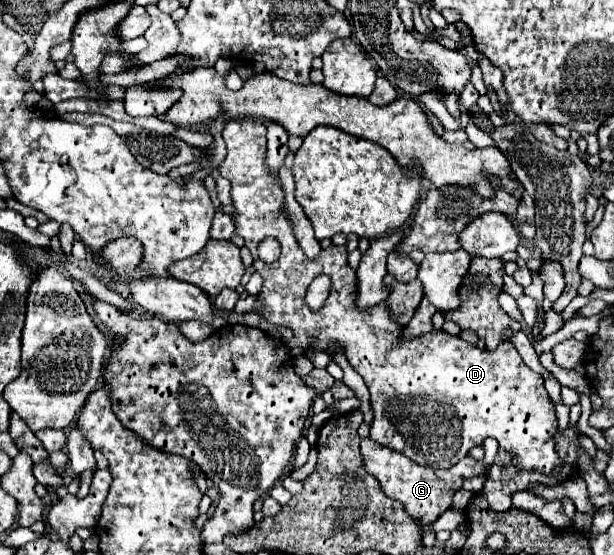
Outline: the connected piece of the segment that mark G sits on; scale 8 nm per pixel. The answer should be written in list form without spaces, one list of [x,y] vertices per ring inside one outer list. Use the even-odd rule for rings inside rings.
[[[362,438],[362,456],[364,456],[366,472],[372,474],[382,484],[386,496],[400,500],[408,510],[408,514],[412,518],[418,518],[422,524],[432,524],[442,512],[446,512],[452,506],[454,494],[462,488],[462,482],[466,478],[488,472],[488,466],[482,460],[474,460],[472,456],[462,458],[462,462],[454,464],[450,470],[432,470],[432,468],[416,466],[404,454],[394,452],[370,438]]]

